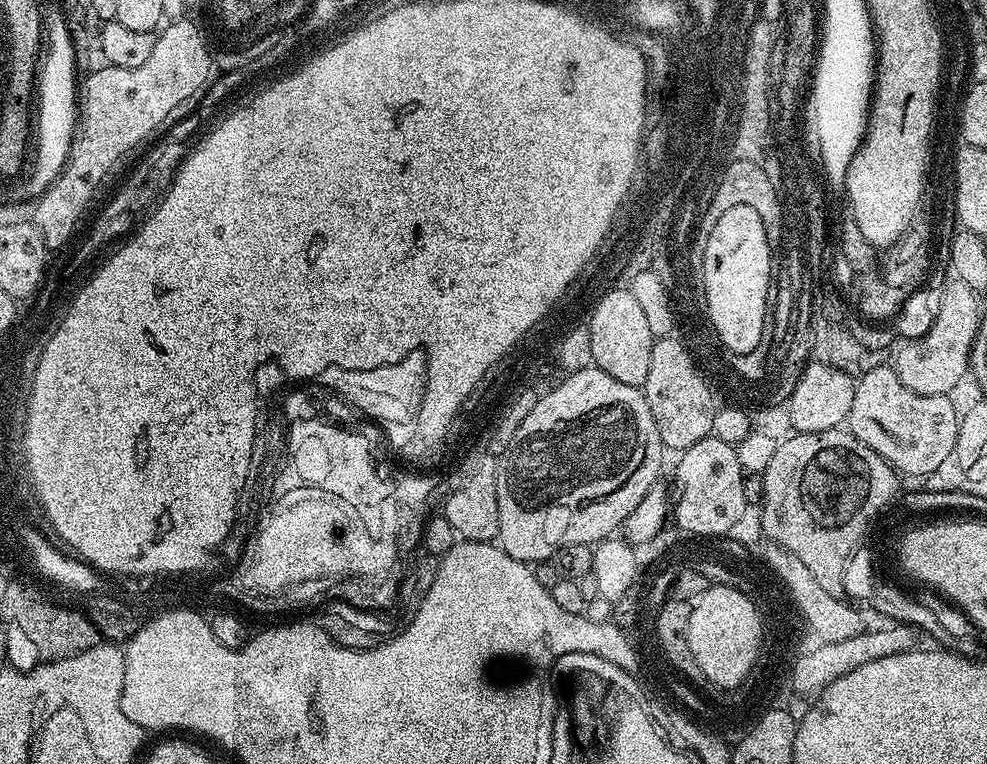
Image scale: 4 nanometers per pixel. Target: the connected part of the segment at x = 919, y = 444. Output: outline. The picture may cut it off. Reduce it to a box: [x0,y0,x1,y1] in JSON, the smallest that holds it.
[846,364,960,477]

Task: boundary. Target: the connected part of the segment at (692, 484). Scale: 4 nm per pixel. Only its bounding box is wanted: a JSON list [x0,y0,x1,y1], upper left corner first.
[676,434,750,537]

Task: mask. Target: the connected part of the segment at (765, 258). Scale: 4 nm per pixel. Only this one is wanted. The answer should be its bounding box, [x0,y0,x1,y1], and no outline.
[704,206,774,357]

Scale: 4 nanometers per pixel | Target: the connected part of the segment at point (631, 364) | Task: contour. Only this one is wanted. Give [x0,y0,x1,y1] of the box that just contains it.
[590,286,654,389]

